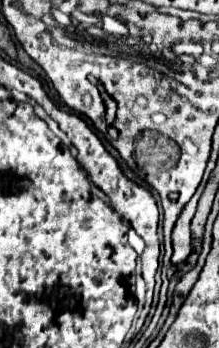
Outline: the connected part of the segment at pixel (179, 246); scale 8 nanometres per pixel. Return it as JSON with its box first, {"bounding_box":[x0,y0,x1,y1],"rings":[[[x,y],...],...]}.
{"bounding_box":[172,193,198,263],"rings":[[[196,193],[188,203],[186,207],[182,209],[174,229],[172,229],[172,247],[174,247],[174,253],[172,253],[172,263],[182,263],[188,255],[190,255],[190,221],[194,217],[194,211],[196,211],[196,203],[198,203],[198,195]]]}

